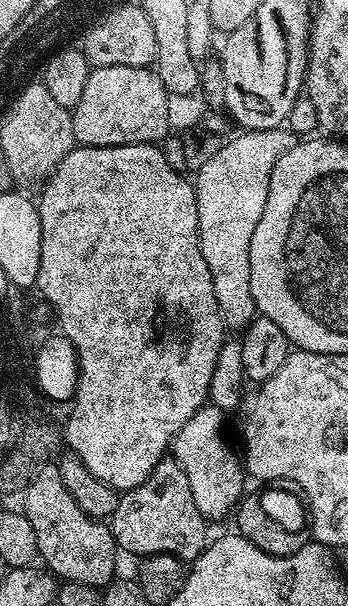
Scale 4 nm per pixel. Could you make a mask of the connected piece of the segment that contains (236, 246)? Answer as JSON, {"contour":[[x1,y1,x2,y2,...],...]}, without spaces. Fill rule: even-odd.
{"contour":[[287,128,244,130,237,138,230,139,221,150,214,151,194,177,202,256,206,256,206,268,210,268,210,276,214,280,214,296,218,300,220,316,229,331,243,331,257,317,254,296,250,292,250,236,254,236,260,209,266,204,270,172,274,164,278,164,278,160,282,160,282,156,296,146,297,141,297,135]]}

